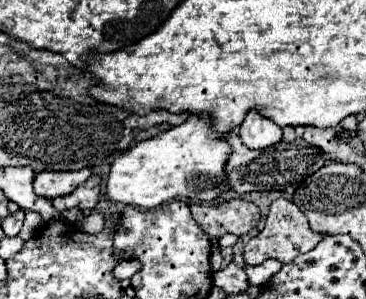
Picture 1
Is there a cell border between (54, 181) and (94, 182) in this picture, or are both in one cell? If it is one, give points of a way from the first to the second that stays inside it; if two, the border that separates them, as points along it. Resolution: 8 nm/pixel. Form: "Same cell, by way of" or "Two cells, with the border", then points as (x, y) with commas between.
Two cells, with the border (52, 201), (71, 194), (80, 184), (86, 182), (93, 175)

